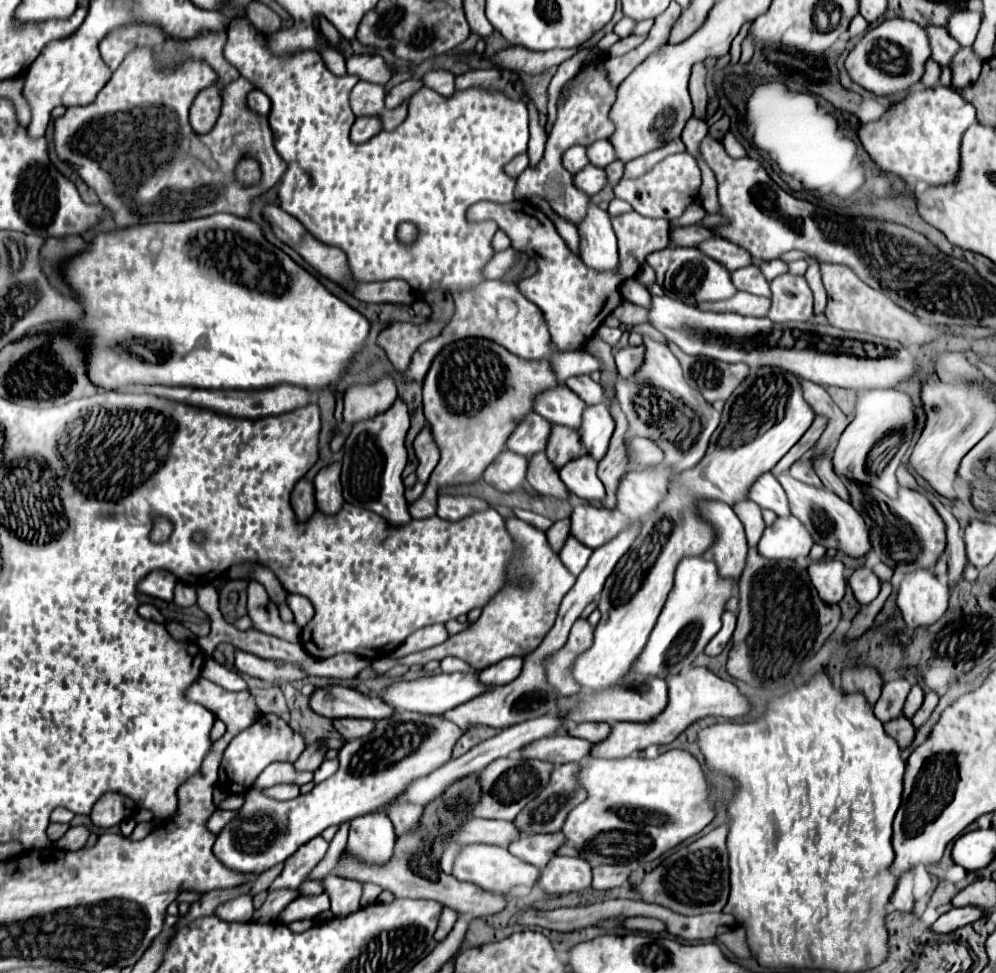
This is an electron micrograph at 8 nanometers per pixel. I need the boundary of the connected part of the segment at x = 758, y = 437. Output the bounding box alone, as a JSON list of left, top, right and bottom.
[572,366,814,692]

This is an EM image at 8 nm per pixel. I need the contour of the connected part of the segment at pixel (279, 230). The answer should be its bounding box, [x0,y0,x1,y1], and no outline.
[262,204,350,288]

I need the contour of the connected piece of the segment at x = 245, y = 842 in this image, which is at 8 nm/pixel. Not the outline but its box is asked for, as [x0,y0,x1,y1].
[214,712,462,874]

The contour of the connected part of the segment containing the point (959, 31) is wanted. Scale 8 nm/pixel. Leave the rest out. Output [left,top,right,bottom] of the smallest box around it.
[948,10,980,46]

